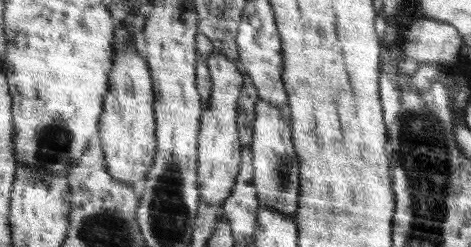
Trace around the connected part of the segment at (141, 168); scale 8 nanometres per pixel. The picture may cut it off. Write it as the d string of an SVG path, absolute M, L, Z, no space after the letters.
M129 42L118 45L114 51L114 64L109 74L108 90L100 115L99 135L103 143L108 171L114 178L133 184L148 175L151 163L155 163L155 101L151 73L146 59Z

